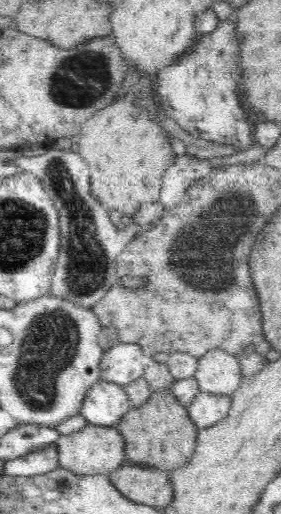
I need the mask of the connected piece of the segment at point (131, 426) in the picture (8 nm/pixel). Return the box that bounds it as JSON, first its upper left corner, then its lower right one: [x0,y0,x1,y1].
[115,389,199,473]

